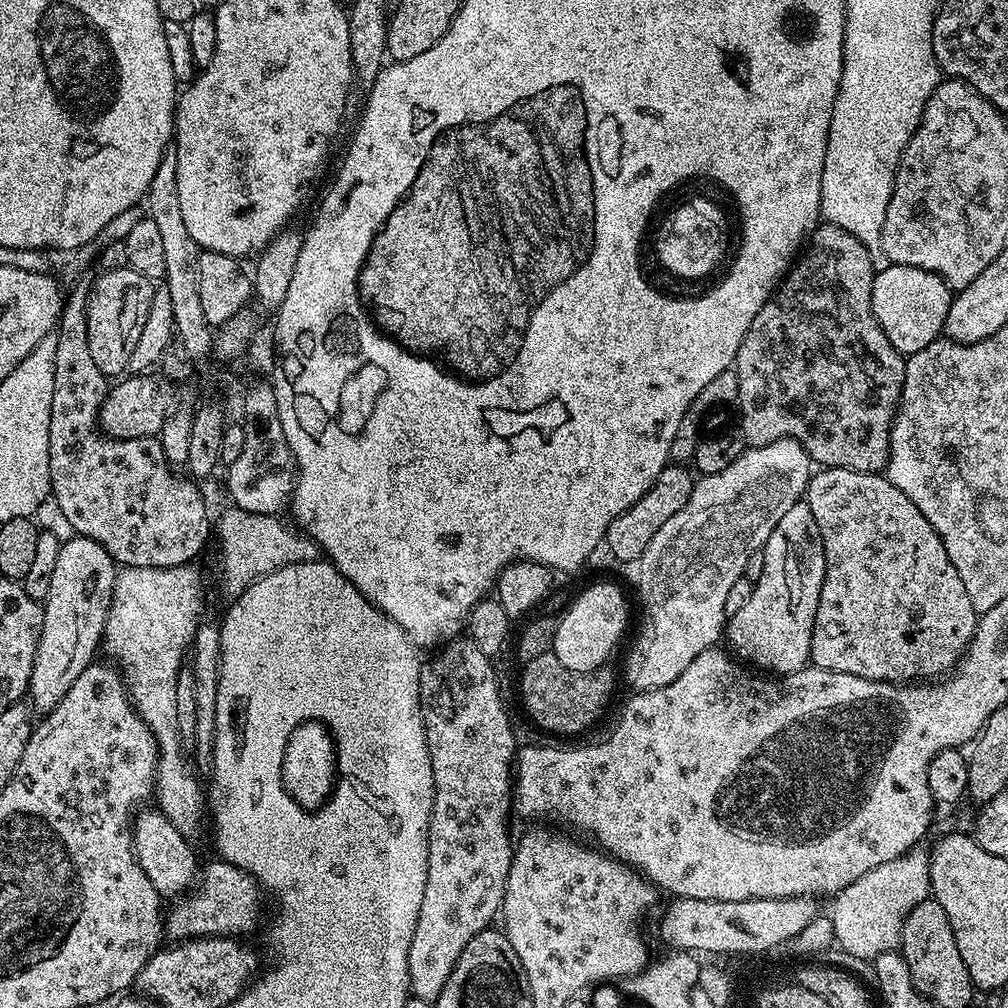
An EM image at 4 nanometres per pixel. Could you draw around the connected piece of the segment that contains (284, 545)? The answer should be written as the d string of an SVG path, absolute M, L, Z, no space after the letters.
M235 506L229 509L220 524L218 520L218 532L225 539L220 544L220 550L224 554L224 592L228 598L241 596L255 580L274 570L321 559L322 553L316 541L301 532L295 523L279 520L281 517L276 514L256 514Z

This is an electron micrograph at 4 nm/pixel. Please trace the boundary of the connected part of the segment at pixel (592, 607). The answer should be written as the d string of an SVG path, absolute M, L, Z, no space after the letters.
M592 584L585 592L580 592L576 596L576 601L564 612L564 617L556 620L556 633L552 643L552 652L566 666L566 670L571 672L595 672L598 668L603 668L609 663L612 651L620 644L620 639L624 636L624 631L628 628L628 604L624 601L624 596L620 593L620 588L616 584Z

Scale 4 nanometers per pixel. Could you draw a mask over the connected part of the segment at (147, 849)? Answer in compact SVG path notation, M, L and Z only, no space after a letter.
M151 807L140 810L145 810L145 812L137 811L135 813L131 823L132 852L136 855L137 862L142 866L146 878L150 878L154 890L158 890L161 898L168 898L168 896L176 896L172 898L183 897L198 880L196 852L192 849L193 845L190 841L182 838L182 834L178 834L178 830L174 830L174 826L170 826L170 822L160 812L159 807Z

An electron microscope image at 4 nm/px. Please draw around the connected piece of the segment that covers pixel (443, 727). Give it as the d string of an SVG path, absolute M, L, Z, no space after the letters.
M453 638L443 645L435 653L433 660L425 659L420 669L420 713L424 719L424 733L426 734L426 746L428 757L432 767L434 778L434 798L432 799L432 813L430 814L430 826L428 827L428 873L426 874L426 890L422 894L422 910L418 910L418 922L410 942L410 954L408 955L408 987L411 995L434 1002L446 986L446 978L450 978L450 970L458 962L462 950L466 950L466 942L474 938L478 933L485 931L492 919L500 916L500 908L504 904L506 894L506 878L510 874L512 854L514 851L514 836L508 833L508 815L514 812L514 761L518 751L516 744L516 732L512 729L512 720L504 709L504 700L500 697L500 684L496 681L496 672L492 669L493 661L471 638Z

